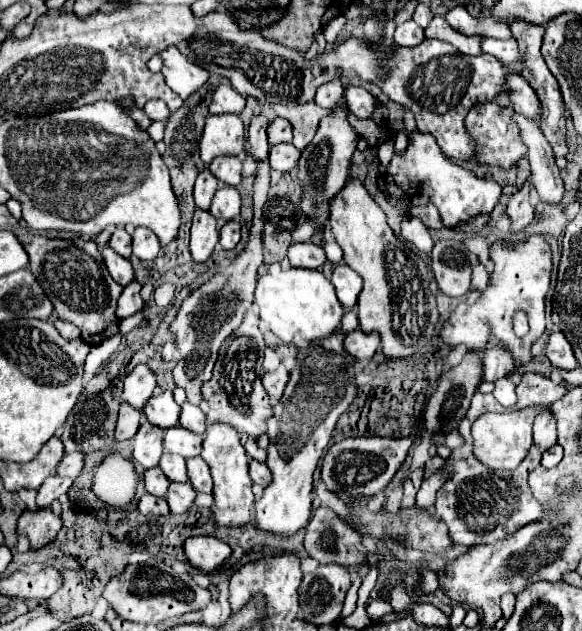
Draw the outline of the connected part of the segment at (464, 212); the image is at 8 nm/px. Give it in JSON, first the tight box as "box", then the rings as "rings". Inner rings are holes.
{"box":[378,133,502,227],"rings":[[[414,133],[410,137],[410,145],[404,155],[394,155],[388,167],[380,167],[380,173],[386,175],[386,181],[378,181],[380,191],[386,193],[390,205],[396,205],[398,201],[406,201],[408,209],[420,203],[434,203],[442,215],[444,227],[454,227],[462,221],[468,221],[476,215],[486,215],[494,209],[494,205],[500,201],[502,187],[492,179],[480,179],[472,171],[466,171],[464,167],[458,167],[450,163],[438,143],[432,139],[432,135]],[[410,181],[420,181],[418,191],[410,197],[406,187]]]}

